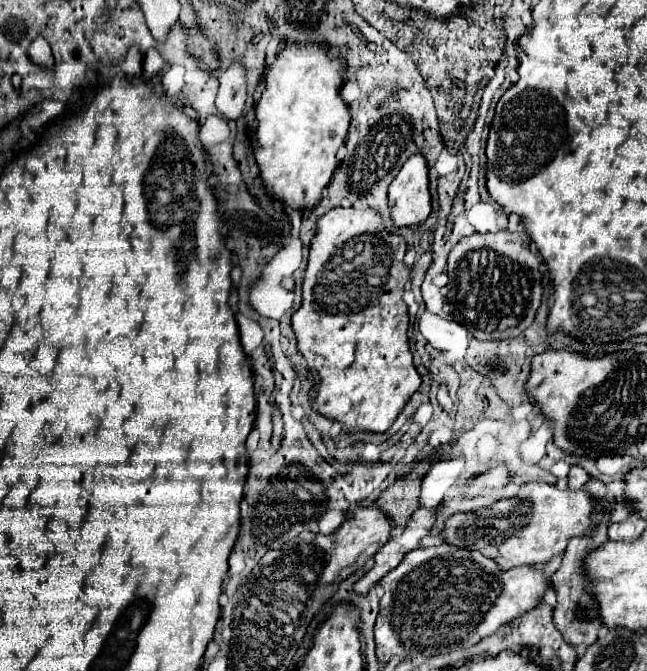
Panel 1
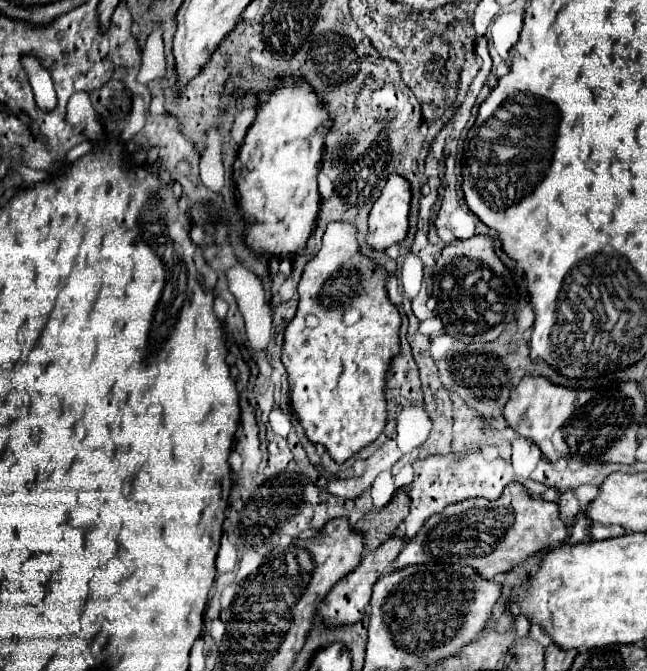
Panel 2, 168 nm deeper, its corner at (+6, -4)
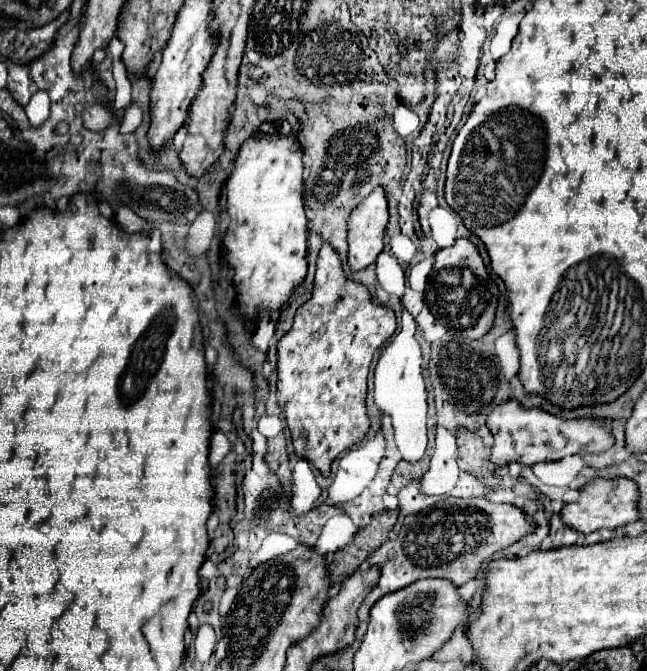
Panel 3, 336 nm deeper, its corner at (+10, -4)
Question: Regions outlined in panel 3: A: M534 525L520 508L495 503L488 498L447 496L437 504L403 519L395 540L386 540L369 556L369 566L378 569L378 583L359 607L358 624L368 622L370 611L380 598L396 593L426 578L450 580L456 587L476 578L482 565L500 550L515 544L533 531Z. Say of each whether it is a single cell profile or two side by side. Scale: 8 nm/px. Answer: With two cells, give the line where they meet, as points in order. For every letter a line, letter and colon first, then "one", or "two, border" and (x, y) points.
A: one

